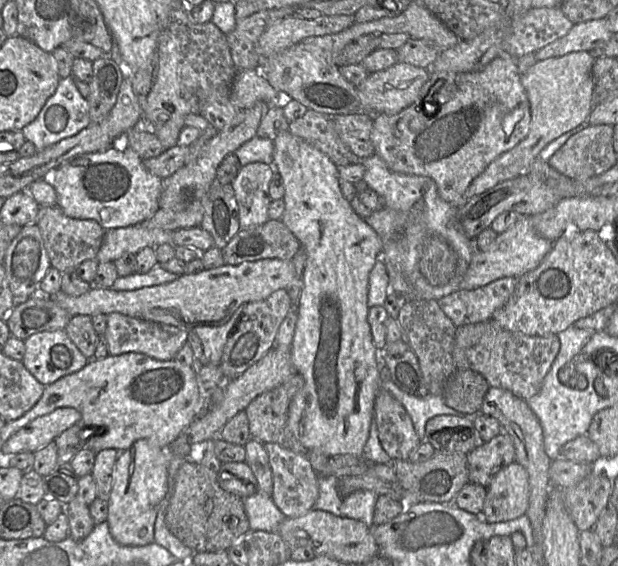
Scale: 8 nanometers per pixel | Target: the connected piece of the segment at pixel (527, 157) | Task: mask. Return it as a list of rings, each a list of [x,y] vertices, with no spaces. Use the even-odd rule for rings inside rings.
[[[578,51],[535,62],[522,72],[522,85],[526,91],[531,112],[529,133],[516,147],[492,161],[468,186],[461,201],[450,202],[457,207],[464,205],[499,183],[527,173],[531,164],[539,159],[539,153],[562,134],[587,122],[593,110],[594,82],[592,67],[595,57],[587,51]]]

